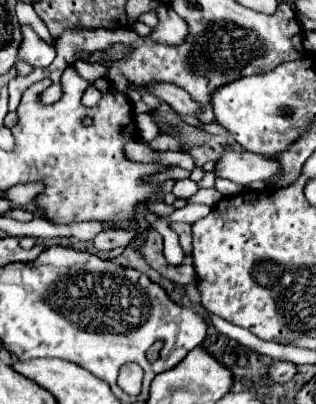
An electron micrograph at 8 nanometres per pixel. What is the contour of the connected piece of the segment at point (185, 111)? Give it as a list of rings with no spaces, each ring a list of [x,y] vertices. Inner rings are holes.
[[[149,83],[149,85],[143,85],[143,87],[151,95],[169,103],[179,115],[191,115],[191,117],[199,115],[199,105],[189,97],[189,93],[185,93],[185,89],[179,89],[173,83]]]

